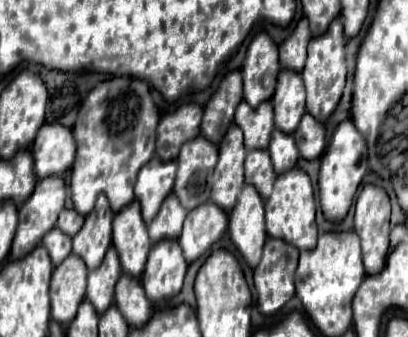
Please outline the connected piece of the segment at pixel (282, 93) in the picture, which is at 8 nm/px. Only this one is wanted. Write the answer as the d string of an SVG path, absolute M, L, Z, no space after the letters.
M280 71L276 93L272 97L274 105L274 121L276 127L284 133L294 133L302 115L306 113L304 105L304 81L300 73Z

